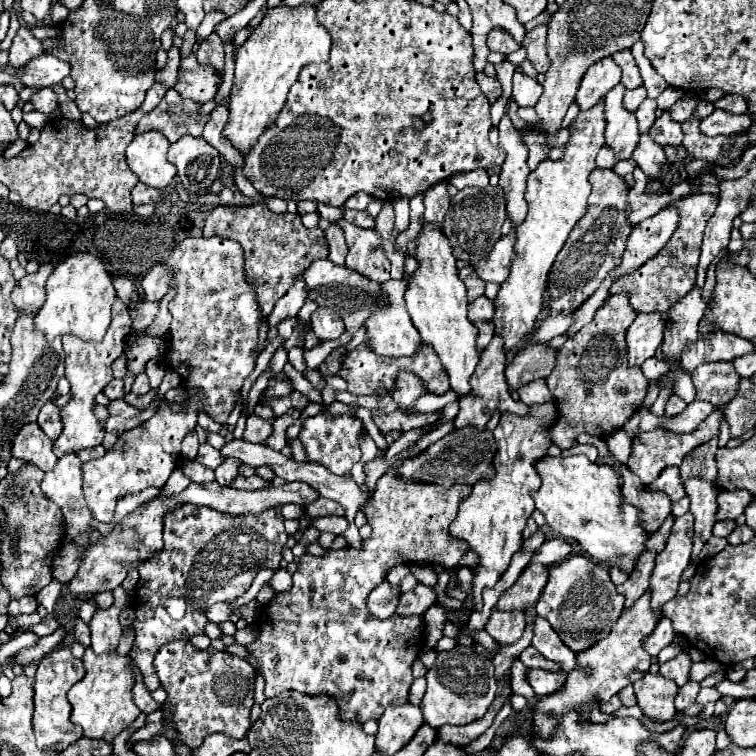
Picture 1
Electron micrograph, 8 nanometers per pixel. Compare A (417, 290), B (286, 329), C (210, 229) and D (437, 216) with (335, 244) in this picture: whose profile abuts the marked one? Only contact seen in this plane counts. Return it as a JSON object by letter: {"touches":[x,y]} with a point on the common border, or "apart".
{"A":"apart","B":"apart","C":{"touches":[326,242]},"D":"apart"}

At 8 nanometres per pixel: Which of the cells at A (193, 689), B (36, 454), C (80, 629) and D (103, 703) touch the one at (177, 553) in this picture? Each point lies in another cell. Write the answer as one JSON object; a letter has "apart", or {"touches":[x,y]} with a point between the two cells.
{"A":{"touches":[157,652]},"B":"apart","C":"apart","D":{"touches":[131,659]}}

